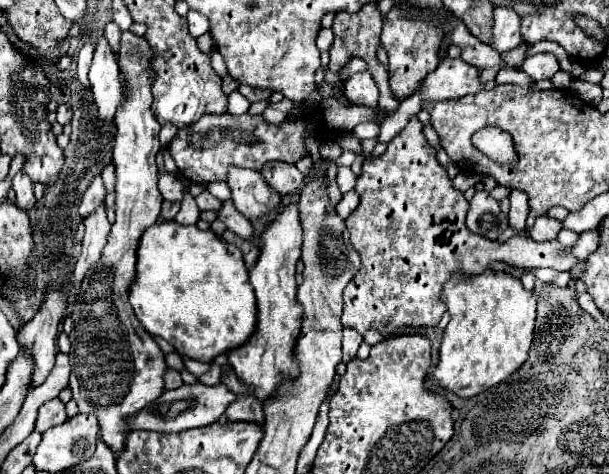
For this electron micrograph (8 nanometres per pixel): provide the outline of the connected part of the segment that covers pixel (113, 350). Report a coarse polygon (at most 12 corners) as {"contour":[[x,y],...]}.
{"contour":[[124,31],[116,223],[70,315],[72,399],[126,449],[164,393],[128,303],[162,207],[146,39]]}

